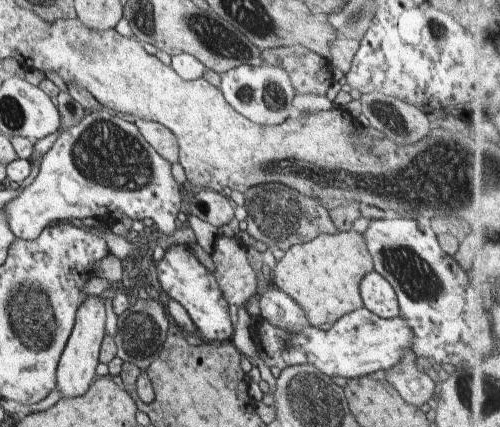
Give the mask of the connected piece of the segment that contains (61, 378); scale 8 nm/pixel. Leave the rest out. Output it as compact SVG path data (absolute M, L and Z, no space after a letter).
M88 296L78 308L75 323L58 361L56 371L55 390L60 392L62 399L82 396L97 377L96 366L99 363L101 344L104 336L106 336L106 311L104 301L98 296Z

